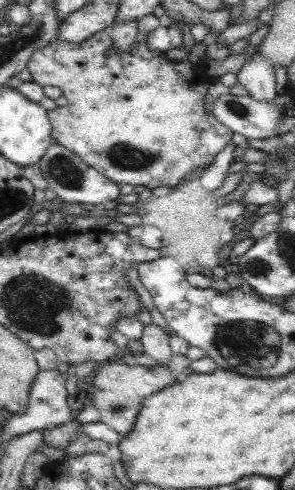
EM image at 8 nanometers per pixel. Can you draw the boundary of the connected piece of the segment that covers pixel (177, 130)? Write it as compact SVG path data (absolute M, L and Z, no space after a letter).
M103 30L95 33L89 39L81 43L69 44L61 42L61 40L53 40L51 43L45 44L37 51L31 52L31 57L28 59L26 65L32 73L32 79L42 85L51 85L51 87L58 87L61 91L61 96L67 99L67 105L57 107L48 111L49 119L52 125L52 136L55 143L70 149L87 165L98 170L103 176L109 178L117 186L129 184L133 186L145 186L150 190L156 187L175 188L182 183L182 180L193 171L204 168L203 171L209 169L215 163L217 155L224 147L233 141L233 131L226 125L223 125L211 110L205 108L205 99L208 94L208 87L206 85L190 84L191 77L194 73L191 71L191 63L187 59L181 61L173 61L167 58L168 53L163 51L153 51L148 46L146 41L137 41L133 45L127 46L127 49L114 49L112 47L112 37L109 31Z

